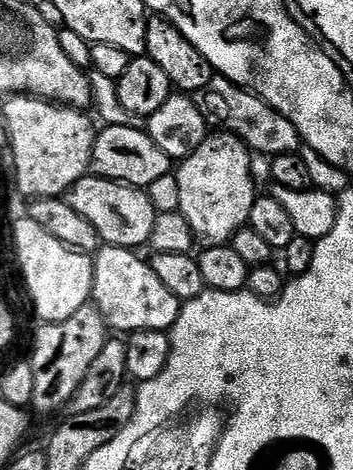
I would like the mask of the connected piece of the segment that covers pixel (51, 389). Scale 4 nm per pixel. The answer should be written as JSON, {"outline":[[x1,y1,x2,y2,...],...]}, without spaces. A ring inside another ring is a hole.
{"outline":[[93,304,80,308,80,312,76,312,76,316,68,316,68,320,47,322,39,327,38,335,34,338,34,358,29,359,32,368,30,406,35,415,54,414,57,410,65,411,80,384,84,384,88,368,92,368,92,363,96,361,96,356,100,356,108,340,108,327,106,318]]}

